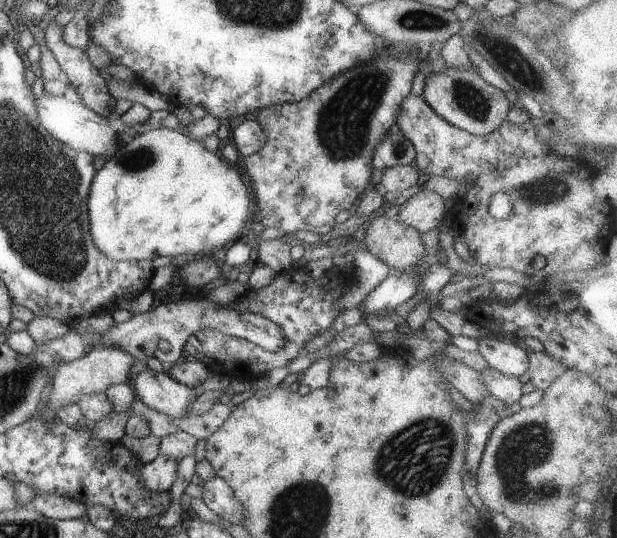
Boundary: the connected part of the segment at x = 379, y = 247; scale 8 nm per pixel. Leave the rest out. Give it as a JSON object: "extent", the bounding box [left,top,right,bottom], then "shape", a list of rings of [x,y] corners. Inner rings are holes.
{"extent":[363,215,427,271],"shape":[[[385,215],[372,220],[370,226],[367,226],[367,224],[363,226],[367,228],[364,238],[366,248],[374,257],[382,260],[391,270],[409,271],[425,261],[427,251],[424,249],[424,243],[422,243],[422,234],[415,228],[404,226],[398,220],[388,218]]]}

